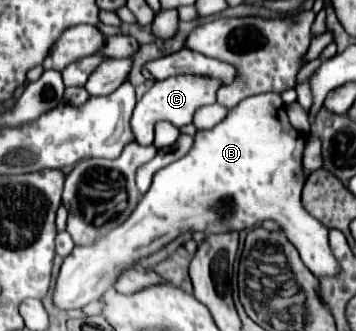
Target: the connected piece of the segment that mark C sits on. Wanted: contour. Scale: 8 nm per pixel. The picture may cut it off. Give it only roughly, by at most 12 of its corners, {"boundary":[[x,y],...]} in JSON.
{"boundary":[[175,75],[137,103],[131,127],[151,145],[155,123],[183,127],[215,103],[219,79]]}

